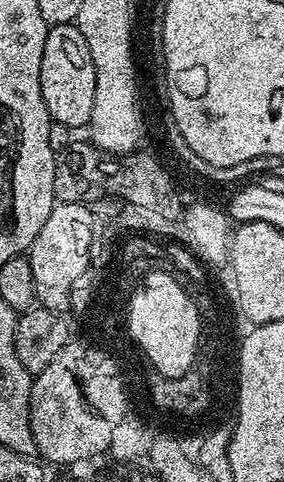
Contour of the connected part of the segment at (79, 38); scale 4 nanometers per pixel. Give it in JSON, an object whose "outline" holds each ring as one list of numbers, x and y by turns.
{"outline":[[76,23,54,24,50,27,47,42,43,42,41,93,52,123,62,124,70,130,84,129,90,123,91,110,95,106,95,62,91,62,91,50,87,50,87,42,83,42,83,34,79,34]]}

